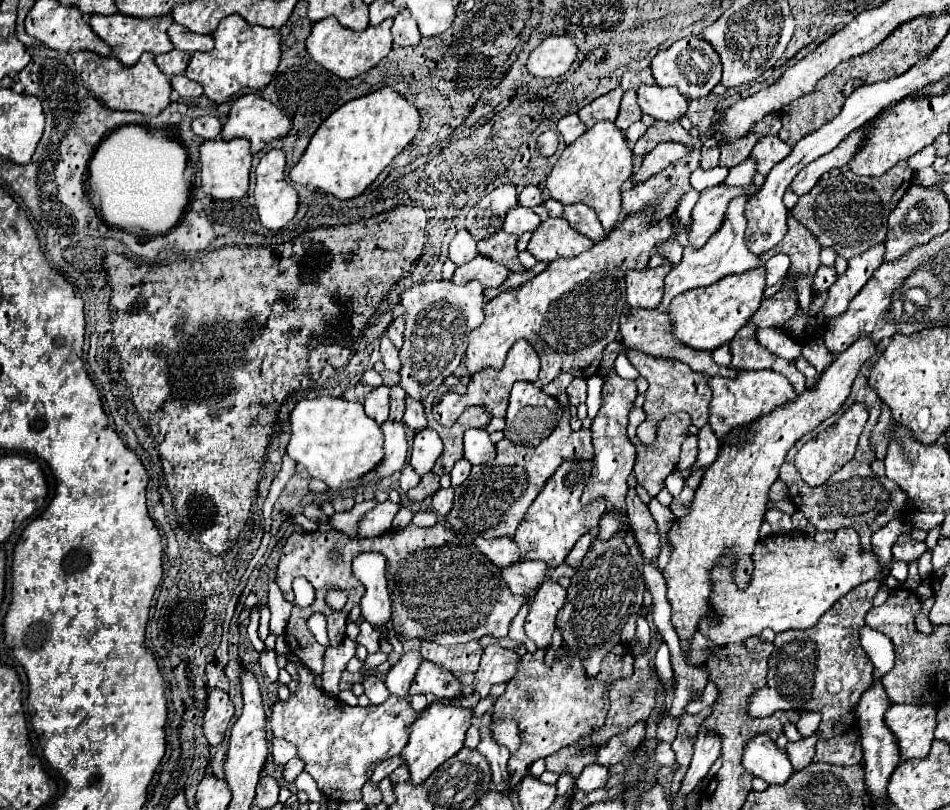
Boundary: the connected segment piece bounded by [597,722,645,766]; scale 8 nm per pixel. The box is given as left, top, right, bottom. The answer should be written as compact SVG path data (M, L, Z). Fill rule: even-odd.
M637 722L629 730L615 734L605 746L597 750L597 764L611 766L627 760L641 746L643 738L645 738L645 722Z

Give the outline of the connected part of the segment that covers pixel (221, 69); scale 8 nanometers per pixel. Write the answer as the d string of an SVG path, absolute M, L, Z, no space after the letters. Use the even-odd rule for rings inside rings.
M233 14L219 22L219 26L213 32L215 48L211 52L197 52L191 56L191 62L185 70L189 80L195 80L203 84L205 96L215 102L223 104L229 96L237 94L243 88L259 90L263 88L279 64L279 32L277 28L265 28L265 26L251 26L241 16Z

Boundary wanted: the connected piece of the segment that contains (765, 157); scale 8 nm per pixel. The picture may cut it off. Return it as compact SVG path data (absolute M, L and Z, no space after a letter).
M763 136L755 144L751 156L757 160L759 174L767 176L777 162L781 162L785 156L789 156L789 152L791 152L791 146L787 146L779 136Z

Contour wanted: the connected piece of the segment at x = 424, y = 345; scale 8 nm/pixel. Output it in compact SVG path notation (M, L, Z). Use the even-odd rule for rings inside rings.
M447 280L413 284L401 292L401 306L405 310L405 342L399 350L401 386L415 400L425 400L431 390L441 386L443 378L455 372L465 354L469 332L485 320L483 286L477 280L463 286Z

